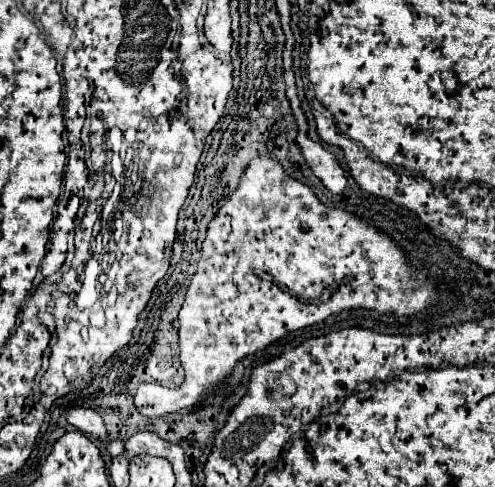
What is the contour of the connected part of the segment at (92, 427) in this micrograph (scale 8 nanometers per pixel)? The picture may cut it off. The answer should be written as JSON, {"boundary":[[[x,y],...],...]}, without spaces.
{"boundary":[[[73,408],[73,410],[69,410],[67,420],[69,420],[69,424],[79,428],[81,432],[87,432],[93,438],[105,440],[105,436],[107,436],[107,430],[105,430],[101,416],[91,408]]]}

